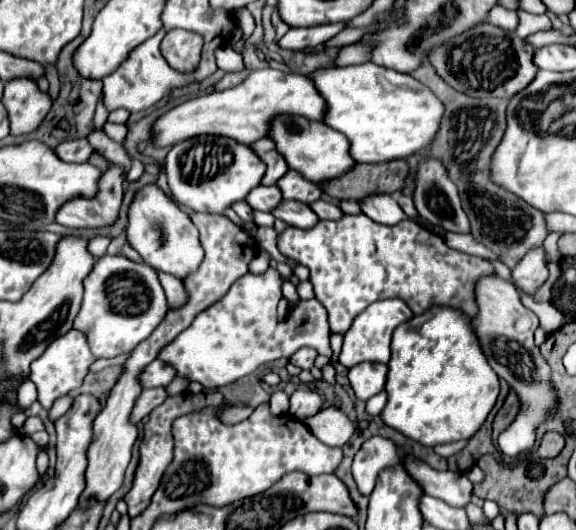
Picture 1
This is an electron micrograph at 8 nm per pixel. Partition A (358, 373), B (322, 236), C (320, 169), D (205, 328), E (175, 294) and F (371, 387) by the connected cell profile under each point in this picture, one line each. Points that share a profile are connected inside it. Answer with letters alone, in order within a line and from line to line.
A F
B
C
D
E

